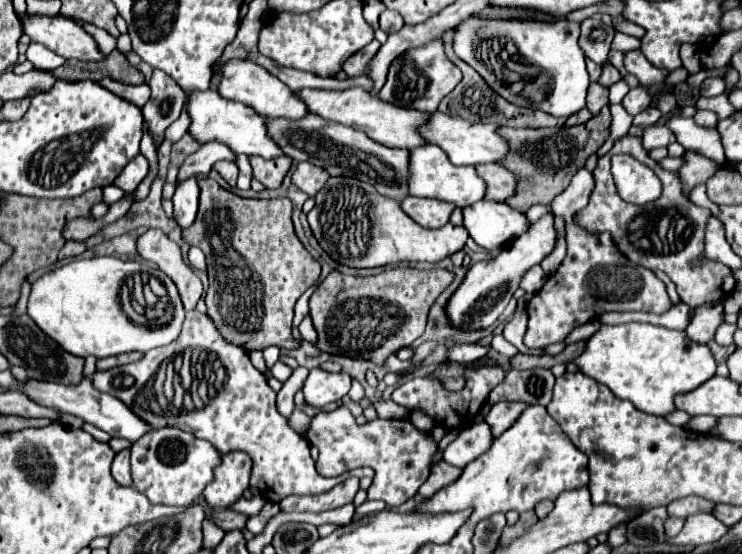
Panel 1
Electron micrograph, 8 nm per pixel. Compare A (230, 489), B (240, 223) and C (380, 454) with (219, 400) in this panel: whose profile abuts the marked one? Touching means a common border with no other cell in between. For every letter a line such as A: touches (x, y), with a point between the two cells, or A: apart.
A: touches (249, 458)
B: touches (223, 337)
C: touches (345, 471)

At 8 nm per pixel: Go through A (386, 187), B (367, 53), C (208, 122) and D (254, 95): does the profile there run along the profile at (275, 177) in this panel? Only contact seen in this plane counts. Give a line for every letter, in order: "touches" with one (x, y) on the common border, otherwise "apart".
A: touches (288, 156)
B: apart
C: touches (266, 158)
D: apart

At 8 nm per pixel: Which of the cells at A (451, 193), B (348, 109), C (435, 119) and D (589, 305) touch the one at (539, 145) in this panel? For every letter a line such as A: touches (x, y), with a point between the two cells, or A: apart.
A: apart
B: apart
C: touches (505, 140)
D: touches (567, 185)

